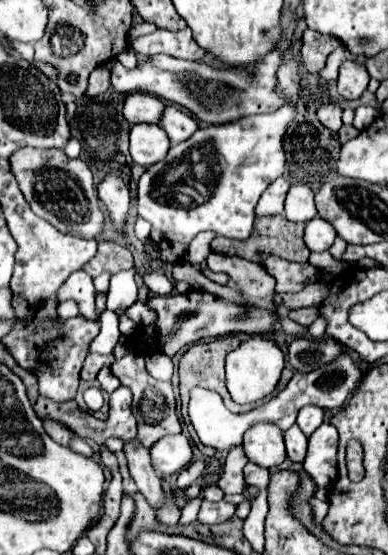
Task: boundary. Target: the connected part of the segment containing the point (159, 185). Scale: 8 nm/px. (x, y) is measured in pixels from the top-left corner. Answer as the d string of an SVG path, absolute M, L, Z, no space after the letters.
M293 48L283 50L281 54L281 66L277 70L277 90L285 96L285 104L279 106L275 112L269 114L257 114L257 116L245 116L241 120L219 124L219 126L207 126L199 128L191 138L171 144L167 156L149 166L145 174L139 178L137 186L137 212L141 218L151 222L151 242L159 248L163 262L175 262L177 256L183 256L189 242L203 230L213 230L221 236L245 240L251 234L253 228L253 208L263 194L263 190L275 182L285 172L285 134L289 124L297 116L297 100L299 100L299 84L303 82L299 60L293 52Z

